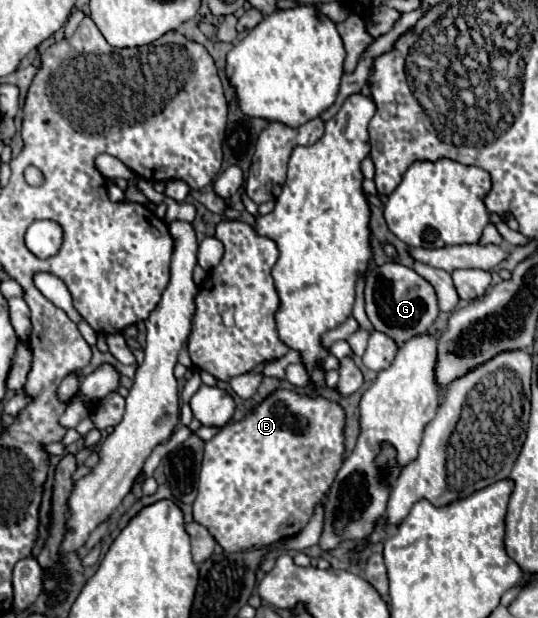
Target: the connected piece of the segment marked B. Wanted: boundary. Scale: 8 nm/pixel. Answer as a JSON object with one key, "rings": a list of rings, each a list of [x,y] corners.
{"rings":[[[275,390],[239,422],[225,424],[205,442],[199,494],[193,502],[193,520],[205,526],[225,552],[257,550],[279,538],[297,536],[313,518],[337,470],[345,460],[345,410],[325,396]]]}

